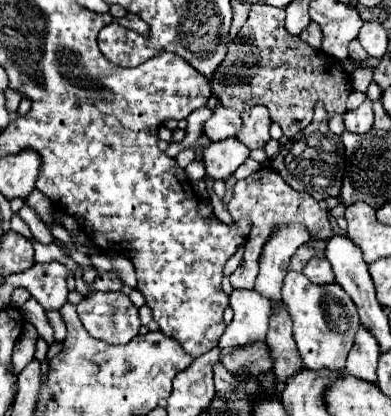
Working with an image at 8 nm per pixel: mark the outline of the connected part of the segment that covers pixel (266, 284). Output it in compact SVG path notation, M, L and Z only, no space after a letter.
M301 224L279 226L279 230L267 240L259 258L259 276L255 290L263 294L273 306L281 304L281 286L289 272L289 260L295 250L309 240L309 232Z

